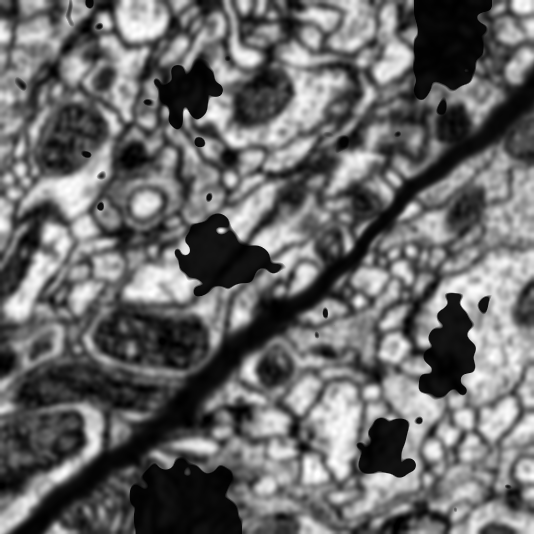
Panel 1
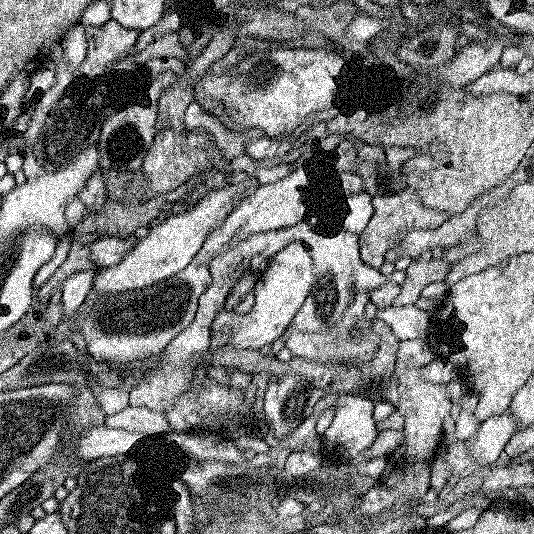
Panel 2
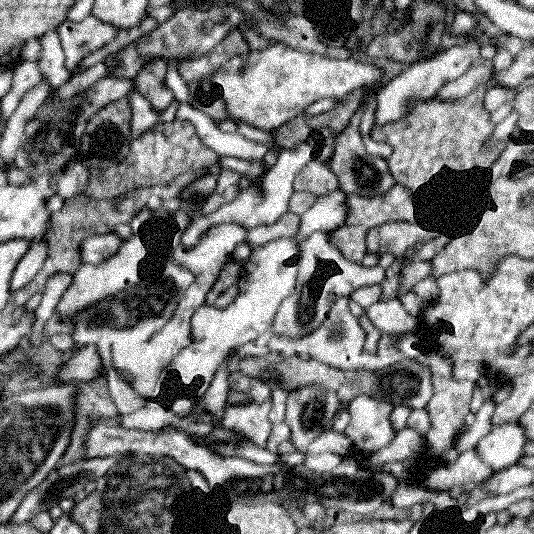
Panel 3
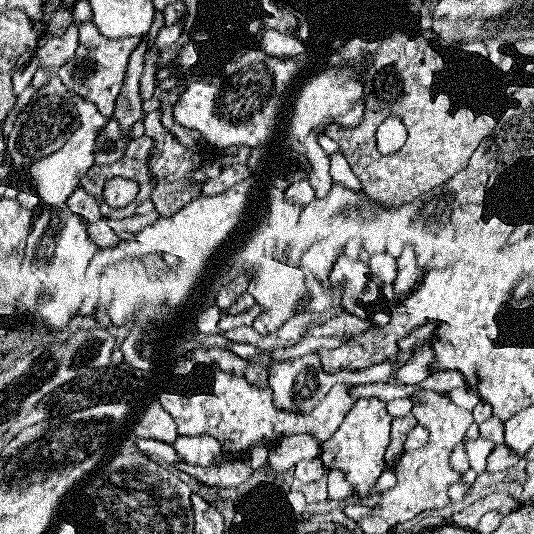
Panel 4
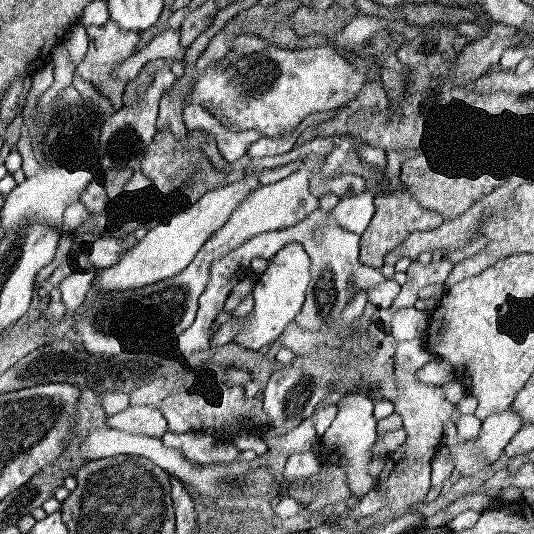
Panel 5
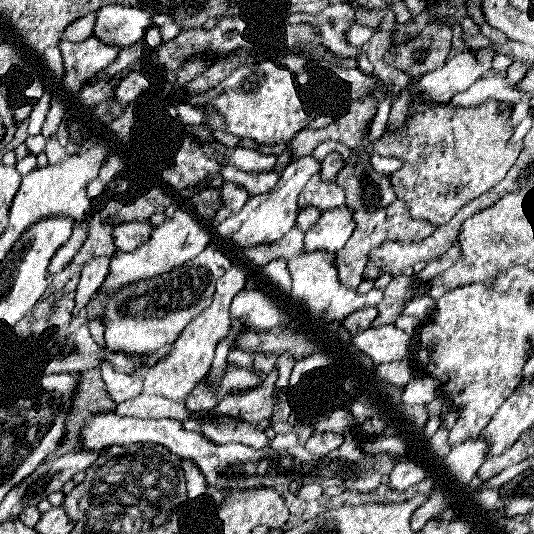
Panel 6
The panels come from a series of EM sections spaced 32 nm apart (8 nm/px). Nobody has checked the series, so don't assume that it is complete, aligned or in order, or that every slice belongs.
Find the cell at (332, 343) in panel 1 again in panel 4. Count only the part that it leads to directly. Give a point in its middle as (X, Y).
(378, 346)

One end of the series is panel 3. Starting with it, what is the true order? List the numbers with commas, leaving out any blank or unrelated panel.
3, 6, 2, 5, 1, 4

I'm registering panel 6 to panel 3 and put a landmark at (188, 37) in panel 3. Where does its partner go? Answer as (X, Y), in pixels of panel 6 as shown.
(191, 53)

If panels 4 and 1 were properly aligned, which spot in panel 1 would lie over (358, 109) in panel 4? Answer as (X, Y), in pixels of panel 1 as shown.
(426, 149)

